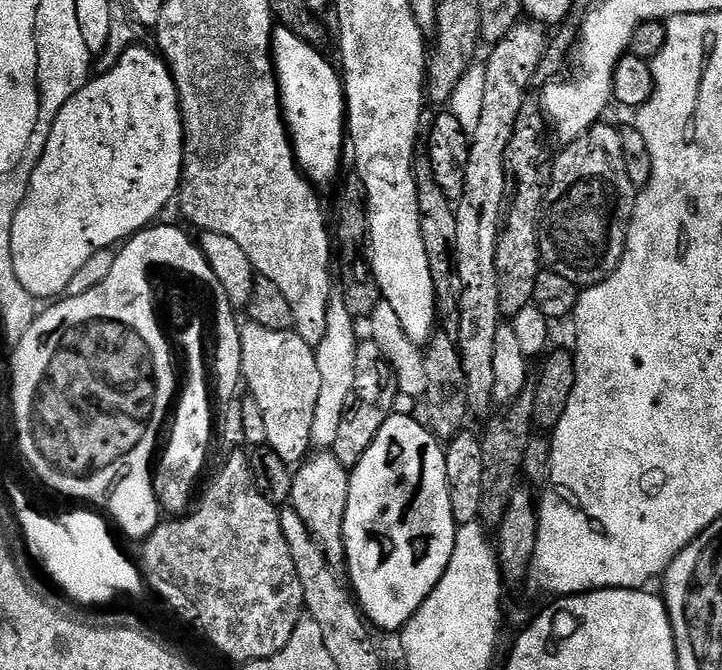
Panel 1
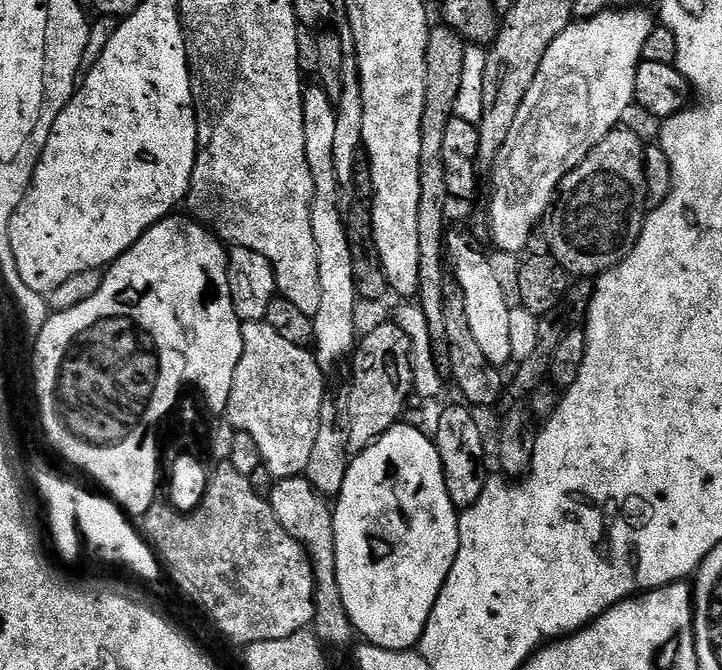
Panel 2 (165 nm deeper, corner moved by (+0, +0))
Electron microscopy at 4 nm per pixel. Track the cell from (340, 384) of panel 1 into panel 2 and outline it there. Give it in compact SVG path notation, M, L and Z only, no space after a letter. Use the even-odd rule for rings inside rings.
M319 86L304 90L302 106L302 130L306 130L306 162L310 162L310 174L314 178L314 198L311 204L310 222L314 242L318 249L318 278L321 283L321 305L313 316L314 334L312 352L319 368L331 373L334 364L352 354L358 342L354 328L354 306L357 302L354 286L354 266L351 236L346 218L339 206L338 175L334 168L334 137L337 130L337 105Z

